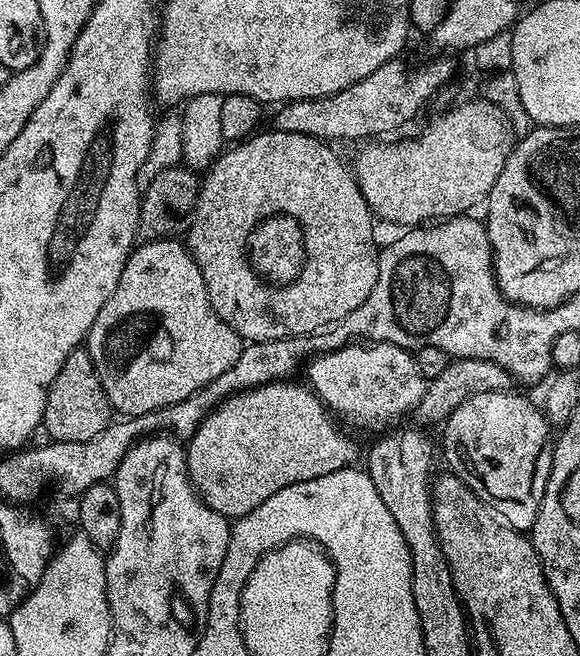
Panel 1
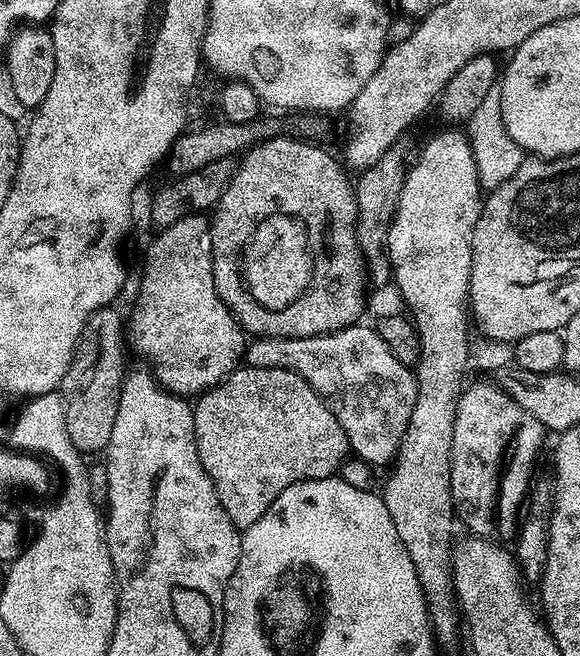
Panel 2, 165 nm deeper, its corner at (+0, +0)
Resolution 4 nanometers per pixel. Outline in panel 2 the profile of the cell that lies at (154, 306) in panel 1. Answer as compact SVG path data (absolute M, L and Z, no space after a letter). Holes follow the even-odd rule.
M187 216L155 234L144 256L139 305L132 320L130 316L130 340L152 362L151 371L164 388L176 396L196 398L241 367L246 333L214 284L209 217Z

